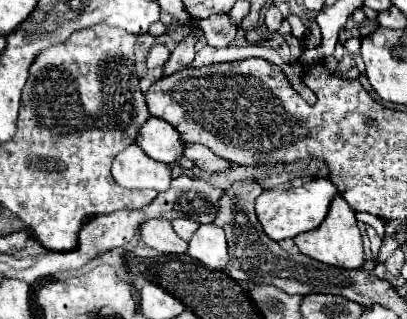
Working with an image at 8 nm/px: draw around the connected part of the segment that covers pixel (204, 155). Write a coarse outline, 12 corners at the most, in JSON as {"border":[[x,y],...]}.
{"border":[[186,144],[184,156],[206,172],[224,172],[230,162],[202,144]]}

